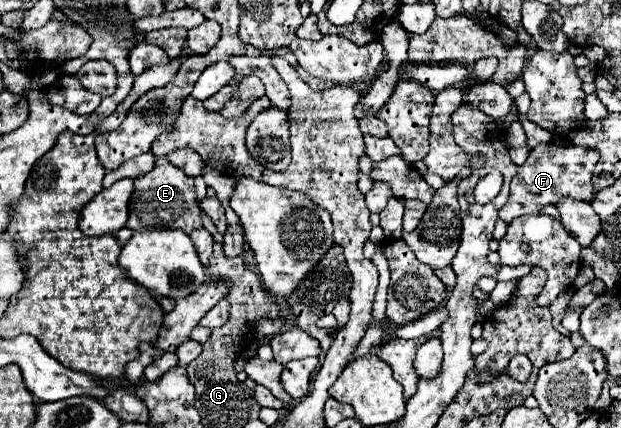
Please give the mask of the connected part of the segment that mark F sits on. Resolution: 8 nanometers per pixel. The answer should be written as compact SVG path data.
M538 144L530 150L528 160L518 168L518 174L510 184L510 198L500 210L504 222L512 222L524 214L536 214L546 204L556 204L558 198L570 196L574 200L590 202L594 198L592 174L598 162L598 152L584 146L556 146L556 144Z

